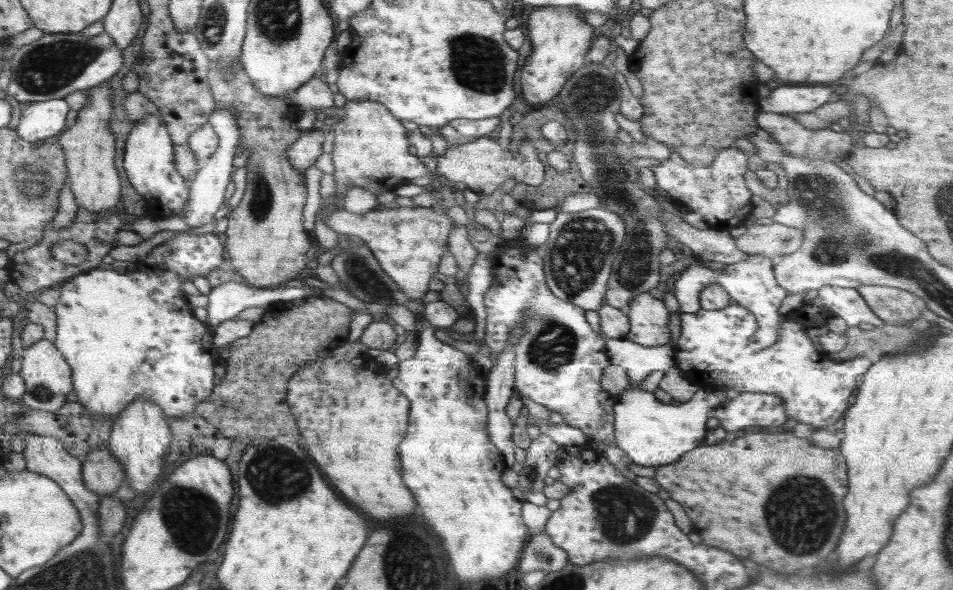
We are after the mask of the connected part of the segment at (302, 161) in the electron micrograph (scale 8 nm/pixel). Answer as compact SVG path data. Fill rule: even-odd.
M312 130L296 139L286 149L286 158L290 160L292 168L302 176L300 182L305 182L304 173L315 164L318 156L323 153L322 146L325 140L322 130Z

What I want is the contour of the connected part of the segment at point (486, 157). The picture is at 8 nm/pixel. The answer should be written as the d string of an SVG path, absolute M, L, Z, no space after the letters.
M488 136L477 138L474 142L451 145L442 156L437 157L436 162L437 174L449 180L446 182L448 187L457 182L464 182L469 190L484 195L499 194L504 181L511 178L518 183L538 186L544 181L547 172L542 156L530 140L522 142L516 152L510 152L502 148L498 139L494 140Z

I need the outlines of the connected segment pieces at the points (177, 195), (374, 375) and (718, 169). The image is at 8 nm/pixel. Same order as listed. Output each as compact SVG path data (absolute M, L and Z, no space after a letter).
M152 114L138 121L130 130L125 142L124 170L134 191L146 202L150 216L157 219L182 219L191 194L191 182L184 179L174 167L174 145L166 122Z
M368 352L364 353L354 360L334 360L334 358L322 357L312 362L302 364L302 368L292 375L287 384L287 403L290 405L290 410L296 419L299 427L299 434L304 438L304 448L310 452L310 456L314 458L314 462L320 466L320 470L324 472L326 480L340 492L340 496L350 502L352 506L356 506L360 512L368 514L370 518L406 518L416 510L416 502L410 494L410 490L404 486L402 482L402 468L400 468L400 454L398 454L398 444L402 442L406 428L408 428L408 408L410 401L408 398L398 392L395 386L392 386L392 381L386 378L387 370L377 360L374 360Z
M735 146L726 147L718 151L714 161L710 165L702 163L689 163L682 160L678 153L670 153L670 157L661 161L660 165L651 166L654 172L655 181L660 192L666 194L671 201L678 205L688 208L688 211L701 214L709 225L709 229L721 229L729 231L730 229L742 227L750 219L753 210L751 202L751 193L746 184L746 171L749 169L749 156L744 154L741 149Z

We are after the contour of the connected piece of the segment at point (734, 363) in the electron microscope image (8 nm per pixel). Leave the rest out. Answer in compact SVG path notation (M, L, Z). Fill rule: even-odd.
M822 286L817 293L815 300L821 303L805 303L784 315L781 336L768 348L764 348L764 332L758 332L754 314L736 302L732 301L720 310L701 308L695 313L681 313L674 367L680 369L699 389L720 388L732 394L772 393L784 401L788 418L818 428L832 428L848 410L850 396L859 386L870 362L867 357L846 362L830 360L828 354L817 352L807 329L821 319L834 316L844 318L850 328L881 328L884 320L868 308L857 289Z

